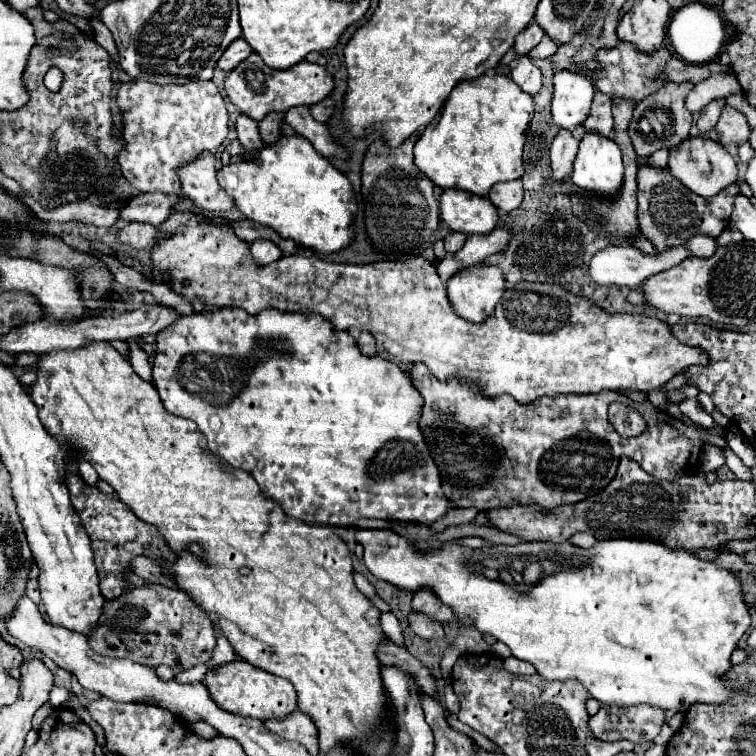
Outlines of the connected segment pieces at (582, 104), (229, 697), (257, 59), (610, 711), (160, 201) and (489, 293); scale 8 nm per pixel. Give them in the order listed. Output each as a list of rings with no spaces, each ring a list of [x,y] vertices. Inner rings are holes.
[[[559,70],[553,74],[553,88],[553,122],[567,130],[581,126],[593,100],[591,82],[575,72]]]
[[[233,660],[219,668],[207,670],[205,684],[209,688],[213,702],[231,714],[259,718],[265,722],[265,720],[281,720],[281,716],[289,716],[293,710],[297,710],[295,688],[293,684],[289,684],[289,680],[277,678],[261,668],[251,666],[245,660]]]
[[[251,54],[247,60],[243,60],[235,70],[231,70],[225,78],[225,92],[229,100],[249,118],[263,120],[269,112],[287,112],[295,106],[313,106],[319,104],[325,96],[331,94],[335,88],[333,76],[319,64],[311,62],[299,62],[297,66],[291,66],[289,70],[273,70],[265,66],[259,54]]]
[[[647,704],[633,708],[601,706],[595,716],[589,718],[589,728],[597,740],[631,740],[635,744],[651,742],[665,722],[665,710]]]
[[[163,192],[139,194],[121,208],[121,218],[127,222],[147,222],[147,224],[159,226],[169,218],[169,214],[173,212],[173,206],[181,198],[183,198],[183,192],[179,192],[177,196],[165,196]]]
[[[469,266],[447,280],[447,292],[455,312],[475,324],[493,312],[503,290],[505,278],[497,266]]]

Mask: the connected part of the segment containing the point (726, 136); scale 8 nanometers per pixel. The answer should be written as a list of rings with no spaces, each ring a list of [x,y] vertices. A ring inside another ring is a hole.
[[[731,106],[723,108],[715,130],[717,130],[719,142],[723,144],[743,144],[745,140],[749,140],[749,134],[751,134],[751,128],[745,116]]]

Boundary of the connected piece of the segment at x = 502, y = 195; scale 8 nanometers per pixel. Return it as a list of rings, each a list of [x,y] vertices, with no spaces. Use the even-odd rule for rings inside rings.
[[[511,180],[499,182],[489,190],[489,200],[501,210],[501,212],[511,212],[519,208],[523,202],[523,182],[521,180]]]

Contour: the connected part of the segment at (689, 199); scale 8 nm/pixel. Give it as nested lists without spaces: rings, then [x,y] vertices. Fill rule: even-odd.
[[[639,156],[637,160],[639,160],[639,172],[637,172],[639,228],[641,228],[641,234],[657,250],[667,250],[667,248],[679,246],[685,240],[689,240],[693,234],[719,236],[729,226],[733,200],[739,194],[737,184],[721,190],[713,198],[701,198],[701,196],[695,196],[689,188],[685,188],[677,178],[673,178],[667,168],[651,166],[645,156]]]

